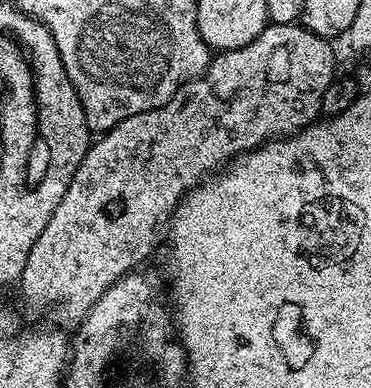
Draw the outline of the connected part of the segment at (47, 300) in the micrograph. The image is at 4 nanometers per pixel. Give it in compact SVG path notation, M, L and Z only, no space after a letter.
M270 23L247 46L219 52L211 60L206 71L187 81L185 85L181 85L176 91L176 95L172 95L172 99L168 99L168 103L164 103L152 111L132 115L121 121L116 127L112 127L101 134L91 144L90 150L86 152L80 163L80 167L76 167L76 175L72 175L72 183L68 183L68 191L64 191L64 199L60 199L56 211L52 211L52 219L48 219L48 227L44 227L44 231L40 231L40 239L36 239L36 243L32 243L32 251L28 251L28 263L24 263L24 271L20 278L23 303L32 312L43 313L44 316L51 317L52 320L59 321L62 325L66 324L68 320L74 321L73 323L80 323L88 315L88 311L96 303L96 299L100 299L100 295L104 295L104 291L109 285L116 283L127 273L137 270L141 266L138 265L141 261L148 260L157 251L158 244L162 241L162 229L164 233L174 210L178 208L182 198L190 190L195 189L200 182L205 181L207 177L217 173L219 169L233 161L239 153L249 153L250 150L266 144L267 141L285 139L291 133L298 133L299 130L305 129L306 126L319 120L324 91L328 90L329 85L336 78L334 49L330 45L333 44L327 38L314 34L312 30L306 29L302 23L293 25Z

